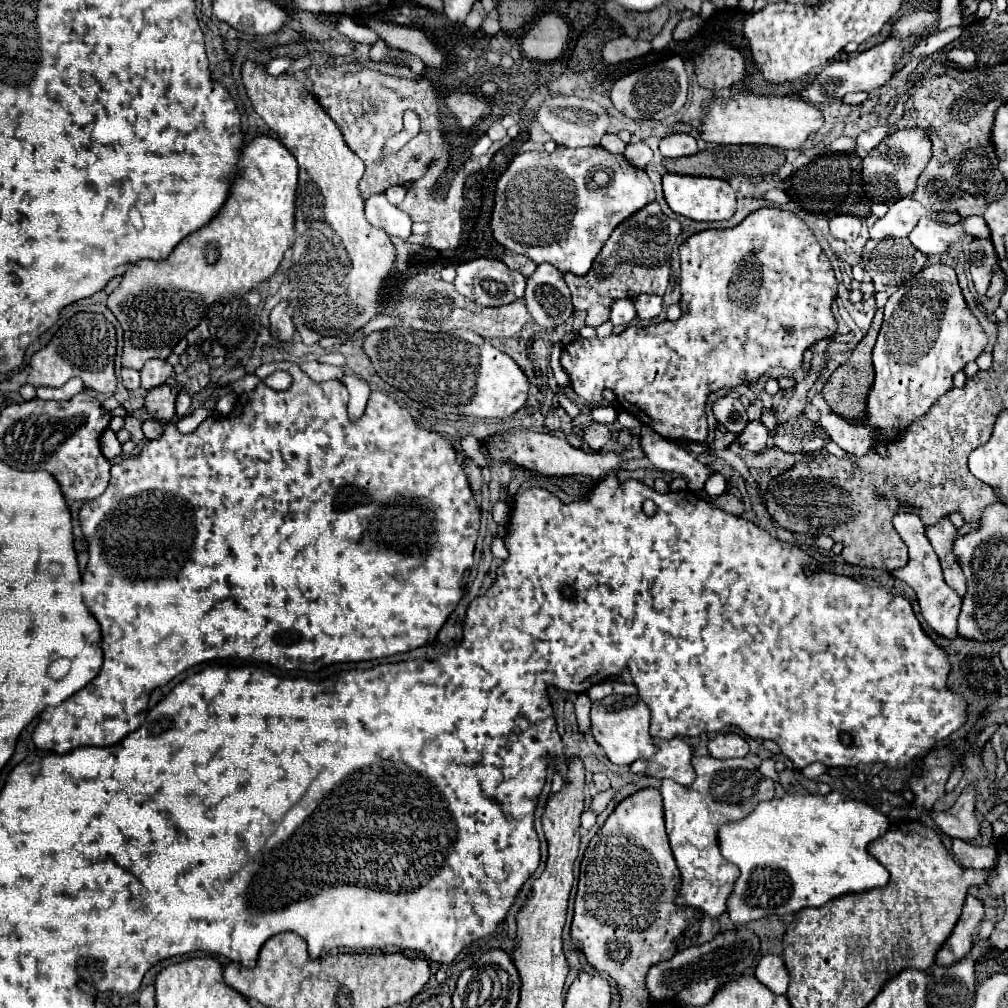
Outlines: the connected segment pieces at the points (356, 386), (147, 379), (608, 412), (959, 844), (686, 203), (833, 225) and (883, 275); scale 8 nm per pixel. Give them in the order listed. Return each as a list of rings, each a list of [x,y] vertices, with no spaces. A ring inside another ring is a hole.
[[[346,375],[342,379],[342,383],[346,385],[348,393],[350,393],[350,405],[348,405],[348,415],[352,415],[354,419],[358,419],[364,413],[366,401],[370,397],[370,385],[362,379],[358,379],[356,375]]]
[[[148,361],[144,365],[144,369],[140,369],[140,377],[142,377],[142,389],[154,389],[158,385],[164,385],[168,381],[168,377],[172,375],[172,365],[168,361]]]
[[[598,405],[590,411],[590,415],[592,415],[592,421],[596,421],[596,423],[612,423],[616,419],[618,411],[612,405]]]
[[[954,838],[952,841],[952,851],[954,855],[958,855],[958,861],[964,867],[972,867],[972,869],[990,869],[992,865],[996,865],[998,855],[996,849],[992,845],[988,847],[974,847],[974,845],[966,845],[962,839]]]
[[[666,173],[662,177],[664,185],[664,199],[668,207],[694,221],[724,221],[730,219],[736,211],[736,193],[724,179],[712,179],[712,177],[688,177],[688,175],[676,175]]]
[[[838,215],[830,221],[830,233],[842,241],[854,241],[860,235],[862,221],[850,215]]]
[[[870,239],[864,245],[862,261],[876,291],[884,291],[886,287],[910,281],[926,267],[928,257],[924,257],[924,253],[916,253],[908,239]]]

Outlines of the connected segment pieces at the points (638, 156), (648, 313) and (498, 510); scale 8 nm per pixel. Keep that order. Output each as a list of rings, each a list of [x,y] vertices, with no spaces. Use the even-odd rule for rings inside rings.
[[[630,143],[626,145],[624,157],[638,169],[644,169],[648,165],[648,161],[652,159],[652,149],[646,143]]]
[[[640,295],[640,297],[634,297],[632,301],[640,319],[654,319],[662,311],[662,297],[656,297],[656,295]]]
[[[496,501],[494,509],[492,509],[492,515],[494,515],[496,525],[506,525],[508,523],[508,513],[510,513],[508,503],[506,501]]]

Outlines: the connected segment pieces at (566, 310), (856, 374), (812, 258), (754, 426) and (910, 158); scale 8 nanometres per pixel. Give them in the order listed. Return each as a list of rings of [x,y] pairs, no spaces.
[[[540,263],[528,277],[524,299],[536,325],[544,329],[554,329],[574,313],[564,275],[548,263]]]
[[[882,309],[876,311],[874,321],[870,325],[870,331],[866,333],[866,337],[856,345],[856,349],[850,353],[850,357],[846,359],[846,363],[842,363],[826,381],[824,389],[822,389],[822,397],[828,403],[828,407],[838,413],[842,419],[846,421],[862,421],[864,419],[864,409],[866,409],[866,401],[868,401],[868,393],[874,385],[874,365],[872,365],[872,349],[878,337],[882,325]]]
[[[774,207],[750,213],[734,229],[708,229],[692,235],[680,245],[680,267],[682,317],[678,321],[662,321],[648,327],[630,325],[606,339],[576,337],[564,345],[560,363],[570,377],[574,393],[588,403],[598,403],[602,391],[610,389],[622,409],[662,437],[704,443],[708,435],[706,401],[710,393],[742,383],[756,383],[772,367],[798,371],[808,347],[836,335],[832,301],[838,283],[830,261],[808,225],[794,213]]]
[[[750,421],[746,429],[738,435],[738,441],[746,451],[762,453],[768,445],[768,429],[762,425],[762,421]]]
[[[918,127],[904,129],[904,131],[894,131],[892,135],[884,137],[880,145],[876,145],[864,159],[862,159],[862,187],[866,197],[872,203],[894,203],[916,189],[916,177],[928,163],[928,157],[932,155],[930,151],[930,141],[928,133],[924,133]]]

